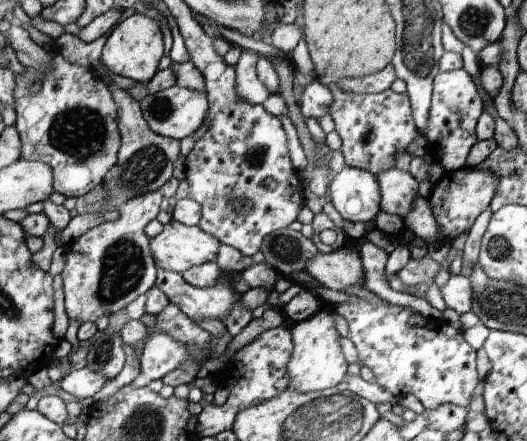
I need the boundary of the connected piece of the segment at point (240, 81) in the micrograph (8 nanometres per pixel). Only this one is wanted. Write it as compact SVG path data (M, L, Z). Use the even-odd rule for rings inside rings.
M240 50L239 61L235 65L235 85L237 93L243 101L252 104L262 104L271 94L269 90L262 88L261 81L257 77L257 61L261 56L254 50Z

